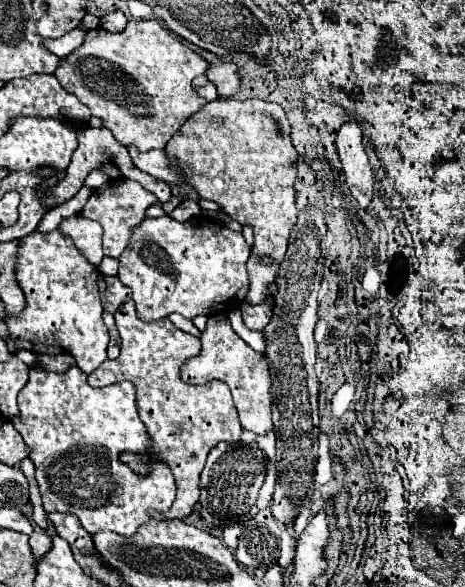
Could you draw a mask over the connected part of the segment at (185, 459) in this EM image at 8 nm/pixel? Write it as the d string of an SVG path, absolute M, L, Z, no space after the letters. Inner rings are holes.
M127 301L115 313L117 329L121 335L119 359L103 361L97 371L89 375L91 387L105 387L117 381L131 381L137 387L137 413L149 433L149 455L169 465L177 481L175 505L165 513L153 513L157 521L183 519L191 515L193 505L199 501L199 473L203 471L207 453L219 441L237 443L241 425L233 405L231 391L221 381L205 385L185 385L179 379L179 367L187 357L201 353L201 341L189 333L179 331L167 317L161 321L141 321L133 301Z

